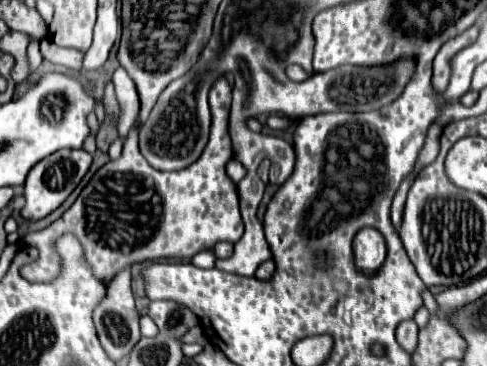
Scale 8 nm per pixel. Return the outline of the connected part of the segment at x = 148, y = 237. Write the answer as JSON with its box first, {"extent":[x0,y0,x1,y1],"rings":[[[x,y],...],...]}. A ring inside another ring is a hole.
{"extent":[21,76,243,284],"rings":[[[225,76],[217,78],[215,86],[209,90],[209,106],[211,106],[211,136],[197,162],[193,162],[185,170],[159,172],[151,168],[149,162],[139,152],[137,130],[131,130],[123,144],[123,154],[117,160],[109,160],[95,172],[95,176],[83,188],[75,204],[45,230],[31,232],[25,236],[27,244],[39,250],[39,260],[25,266],[21,270],[21,276],[25,276],[31,282],[55,280],[61,272],[61,258],[55,250],[55,242],[59,236],[67,232],[79,238],[79,242],[83,244],[83,252],[93,250],[93,254],[87,252],[85,260],[95,260],[99,280],[105,284],[121,270],[127,270],[133,264],[153,262],[159,258],[193,258],[193,254],[201,250],[213,250],[217,242],[235,244],[241,238],[243,224],[239,214],[237,188],[226,173],[226,165],[233,157],[233,150],[227,132],[231,86]],[[157,194],[167,196],[159,198]],[[105,216],[113,216],[113,224],[105,224]]]}

